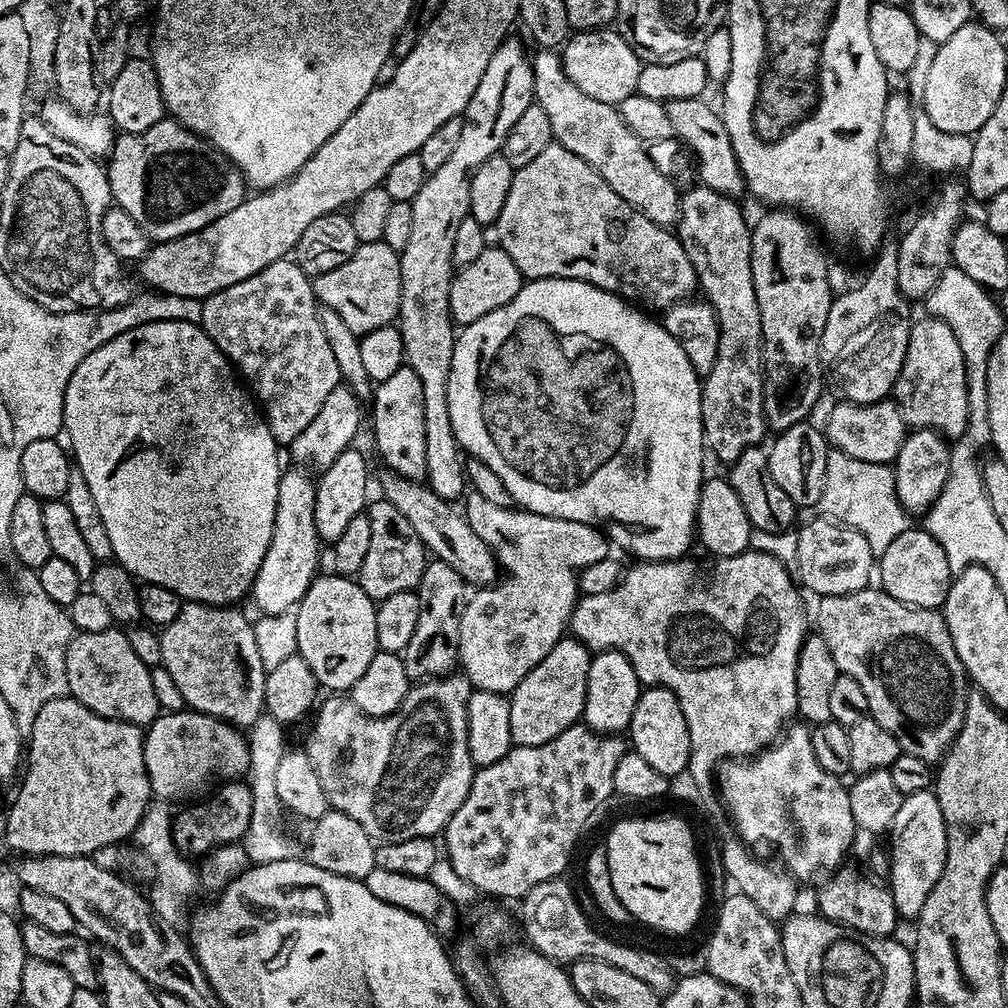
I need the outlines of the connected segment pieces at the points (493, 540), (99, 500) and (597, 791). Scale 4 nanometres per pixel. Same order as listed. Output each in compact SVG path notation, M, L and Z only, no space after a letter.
M469 491L463 497L462 511L472 529L478 533L478 538L482 538L486 546L490 546L506 575L492 587L473 591L467 597L460 619L458 664L473 689L511 694L518 682L522 682L522 678L526 678L526 674L530 674L530 670L538 666L538 662L542 662L546 654L550 654L553 646L565 639L580 592L580 571L609 556L610 541L601 529L591 524L550 518L525 512L516 506L498 506L474 491Z
M185 320L150 322L118 334L98 346L98 350L86 354L66 386L63 431L66 436L68 432L67 443L75 467L79 468L82 478L86 478L86 486L90 486L90 494L98 505L98 514L102 514L115 563L122 565L137 581L166 586L166 590L178 594L184 602L232 606L251 593L258 566L262 566L262 558L266 558L270 546L270 534L274 534L274 510L278 506L278 482L282 475L280 456L276 453L278 445L272 439L267 419L258 411L233 365L200 324Z
M577 722L542 746L513 746L498 762L485 768L477 767L466 802L454 810L442 833L442 844L444 840L448 847L447 860L457 874L484 896L516 901L534 890L538 882L563 877L580 840L580 831L607 802L608 796L613 795L614 770L626 750L625 741L623 744L620 739L616 734L593 732L587 724Z

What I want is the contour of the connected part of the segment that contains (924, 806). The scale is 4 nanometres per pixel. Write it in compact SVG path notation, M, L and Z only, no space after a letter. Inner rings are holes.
M935 791L910 794L904 798L898 815L890 829L892 852L887 853L888 870L886 887L894 898L897 917L915 921L920 915L934 882L942 878L942 866L946 866L946 822L942 818L942 806L938 806Z

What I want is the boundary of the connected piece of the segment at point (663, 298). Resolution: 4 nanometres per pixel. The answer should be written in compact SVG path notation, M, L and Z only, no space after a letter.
M555 142L546 146L534 162L515 169L510 194L506 194L506 202L502 206L502 214L498 214L494 231L500 239L497 240L498 247L510 254L525 281L546 278L585 280L648 310L663 310L680 300L689 299L698 288L696 271L679 235L665 225L650 222L650 218L626 202L622 194L614 194L610 182L602 178L598 169L578 158L578 154L570 154L566 146Z

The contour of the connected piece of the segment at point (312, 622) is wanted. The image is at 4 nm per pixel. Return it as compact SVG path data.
M335 574L317 575L294 609L298 622L297 653L314 670L321 689L350 690L362 678L376 647L376 604L360 589L355 579Z

